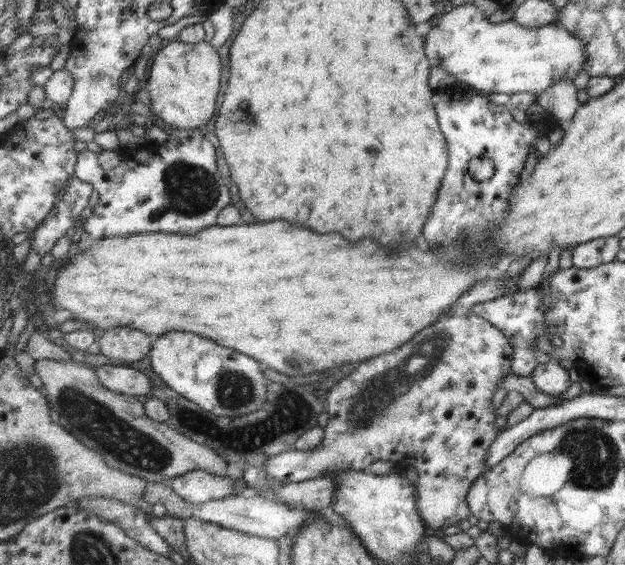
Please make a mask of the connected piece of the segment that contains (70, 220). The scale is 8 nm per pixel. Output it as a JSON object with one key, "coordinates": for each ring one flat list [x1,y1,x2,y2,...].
{"coordinates":[[72,177,64,188,64,195,56,207,40,224,32,234,33,240,30,249,43,257,50,254,52,247,58,243,59,237,64,237,68,229,76,225,82,211,90,205,90,195,94,193,94,187,81,179]]}

